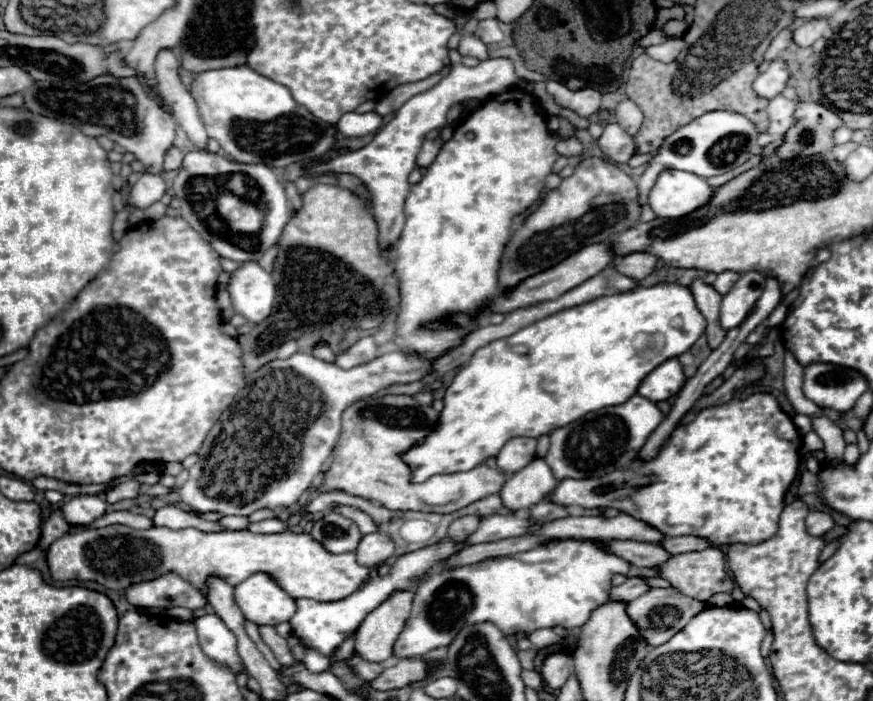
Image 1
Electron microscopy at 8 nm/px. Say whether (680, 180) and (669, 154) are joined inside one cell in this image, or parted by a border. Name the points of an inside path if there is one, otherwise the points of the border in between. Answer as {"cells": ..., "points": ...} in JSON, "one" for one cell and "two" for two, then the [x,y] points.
{"cells":"two","points":[[647,204],[648,193],[652,190],[658,175],[662,171],[687,171],[707,180]]}

